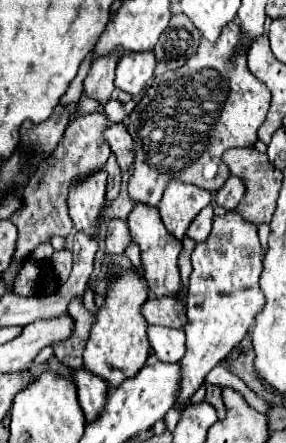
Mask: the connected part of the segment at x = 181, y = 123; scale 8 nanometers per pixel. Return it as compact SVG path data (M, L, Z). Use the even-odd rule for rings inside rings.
M232 21L214 43L202 39L196 55L192 55L184 67L156 75L150 81L142 99L132 109L128 123L128 133L134 139L136 153L134 173L128 181L128 193L134 203L156 207L172 179L216 193L230 177L230 171L222 161L222 153L232 147L252 147L256 143L256 131L264 123L270 107L270 91L246 67L246 53L250 47L252 43L244 39L242 29Z

